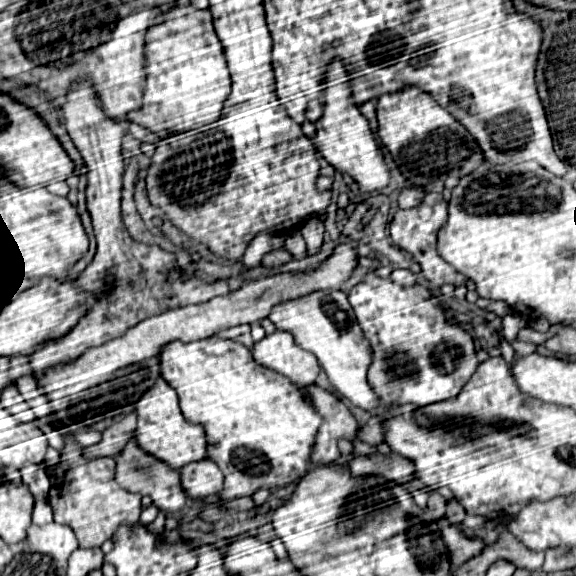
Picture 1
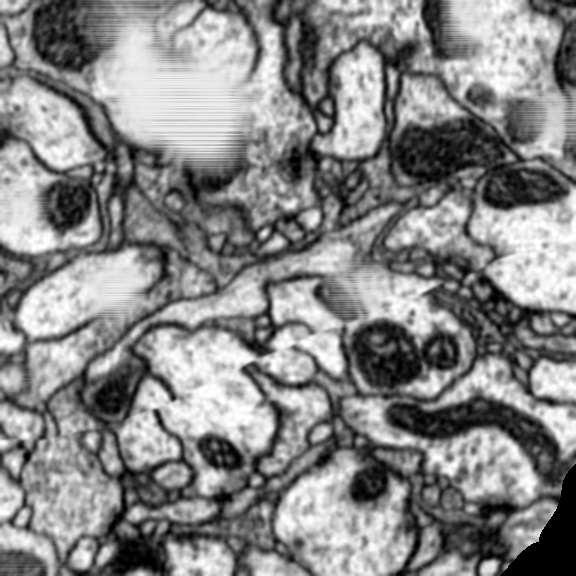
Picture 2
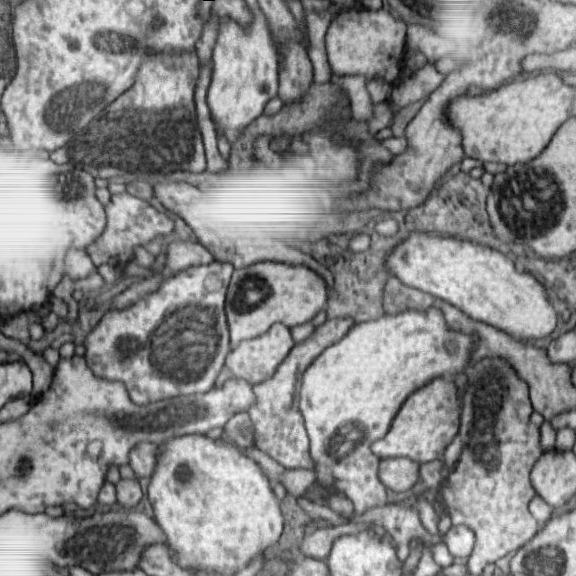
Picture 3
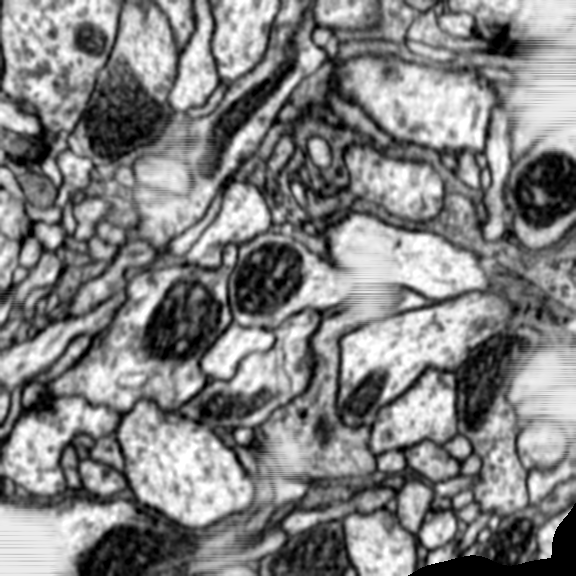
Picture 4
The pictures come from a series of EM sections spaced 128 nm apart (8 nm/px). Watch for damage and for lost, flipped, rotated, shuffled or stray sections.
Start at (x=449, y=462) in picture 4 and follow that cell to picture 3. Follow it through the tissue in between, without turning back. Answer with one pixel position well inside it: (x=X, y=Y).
(x=400, y=475)

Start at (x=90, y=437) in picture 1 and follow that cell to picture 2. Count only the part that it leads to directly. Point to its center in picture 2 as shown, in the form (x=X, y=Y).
(x=92, y=440)

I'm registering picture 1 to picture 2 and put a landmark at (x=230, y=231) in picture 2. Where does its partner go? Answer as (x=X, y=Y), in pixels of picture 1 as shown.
(x=224, y=235)

